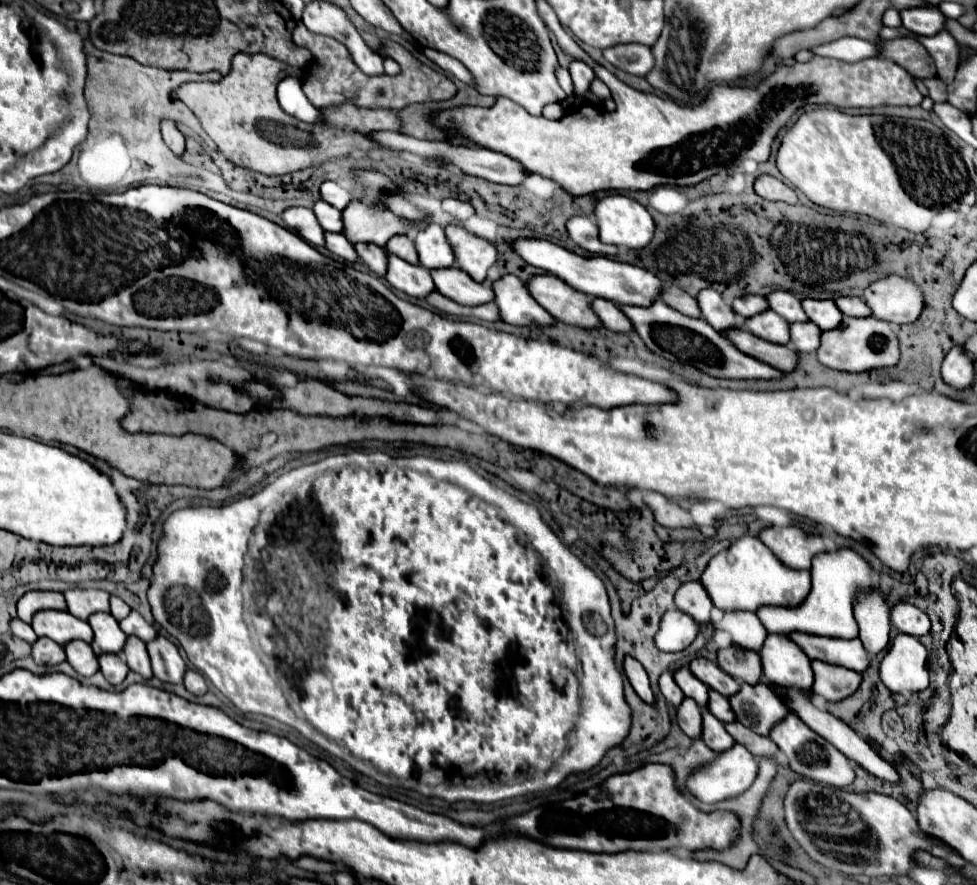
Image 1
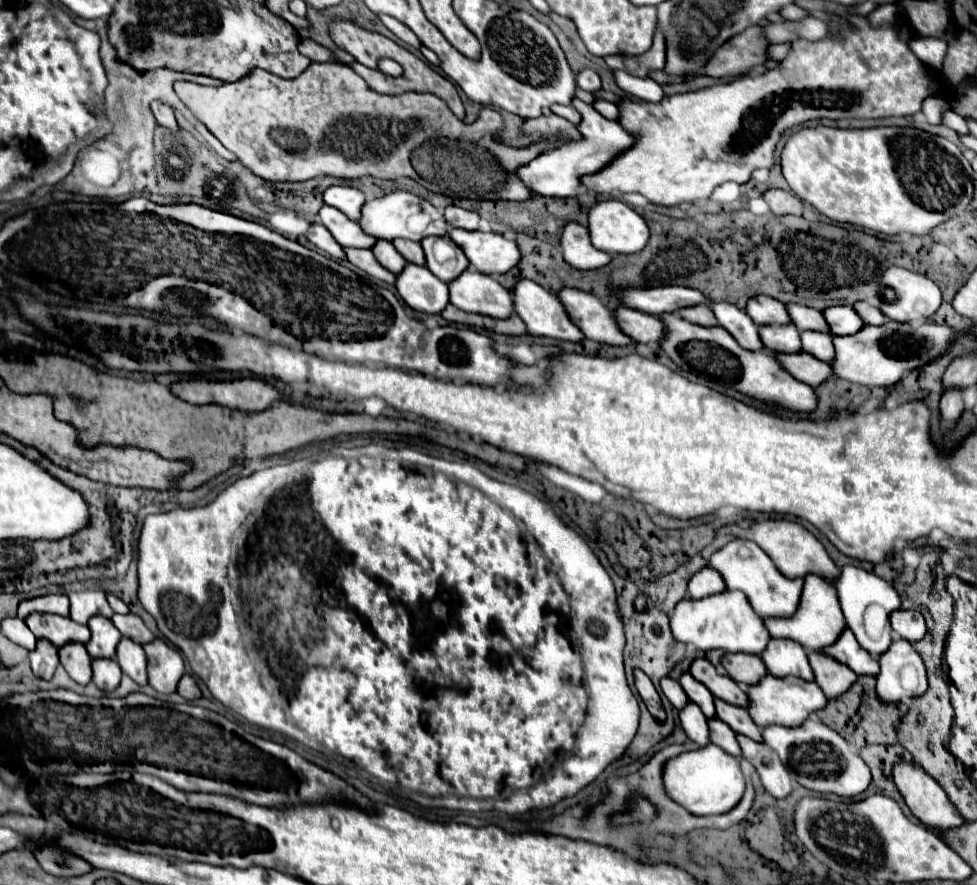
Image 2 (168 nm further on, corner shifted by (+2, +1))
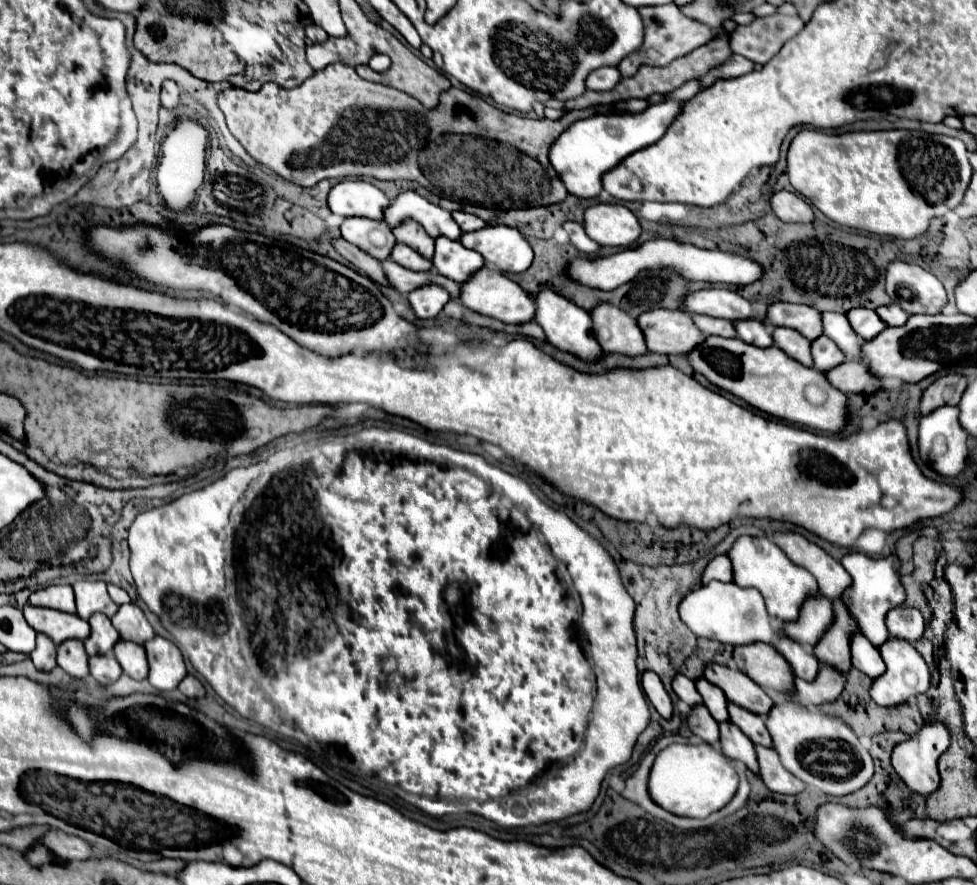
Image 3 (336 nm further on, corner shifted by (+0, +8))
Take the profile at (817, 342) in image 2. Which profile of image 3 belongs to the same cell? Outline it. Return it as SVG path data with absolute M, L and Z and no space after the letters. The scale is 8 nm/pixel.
M821 335L811 343L811 353L813 353L815 369L821 373L827 373L829 369L845 361L845 355L839 351L839 347L835 347L835 343L831 343L831 339L825 335Z

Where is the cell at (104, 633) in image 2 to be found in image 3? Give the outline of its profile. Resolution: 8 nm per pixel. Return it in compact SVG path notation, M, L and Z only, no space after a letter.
M95 613L89 619L91 635L83 641L87 655L107 655L119 641L119 633L111 625L111 619L103 613Z

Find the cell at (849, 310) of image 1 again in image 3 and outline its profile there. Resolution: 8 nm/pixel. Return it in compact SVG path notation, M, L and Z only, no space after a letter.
M887 305L887 307L879 307L877 315L891 327L901 327L903 323L907 323L909 315L899 307L899 305Z

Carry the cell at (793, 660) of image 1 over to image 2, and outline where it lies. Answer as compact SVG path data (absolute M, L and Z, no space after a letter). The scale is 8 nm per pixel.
M771 638L765 652L763 662L767 672L783 678L783 676L797 676L803 680L813 680L813 670L807 662L805 648L789 638Z

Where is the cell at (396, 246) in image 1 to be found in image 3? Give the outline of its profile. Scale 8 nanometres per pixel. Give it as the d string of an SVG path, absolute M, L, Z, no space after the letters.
M405 219L399 227L393 229L395 237L399 243L409 245L411 249L415 249L417 253L421 253L423 257L431 259L433 251L435 251L435 239L429 237L423 227L419 227L419 223L415 223L413 219Z

